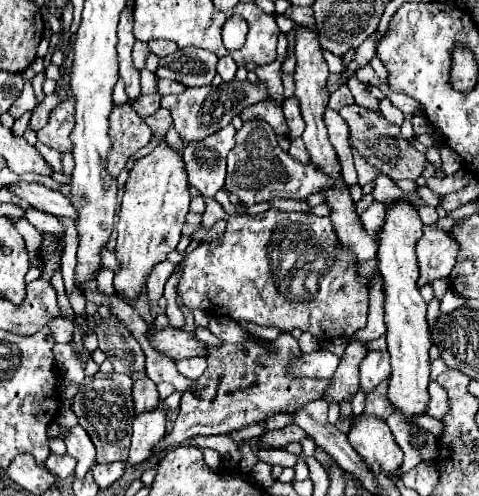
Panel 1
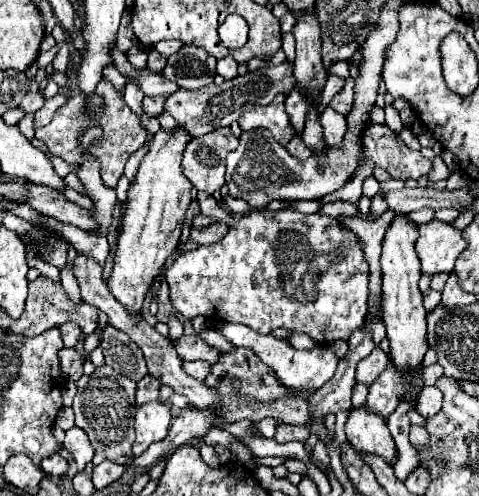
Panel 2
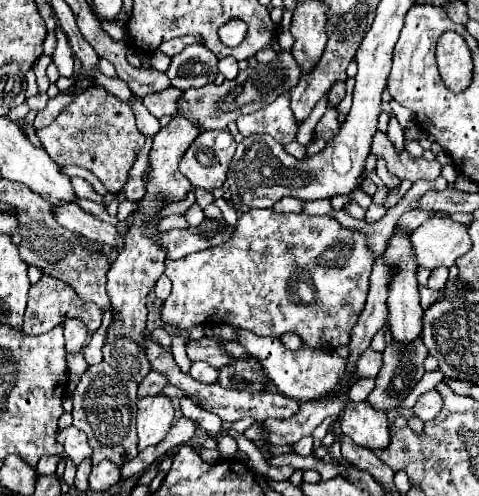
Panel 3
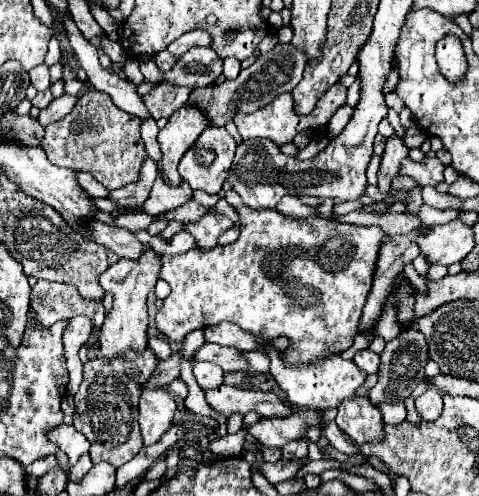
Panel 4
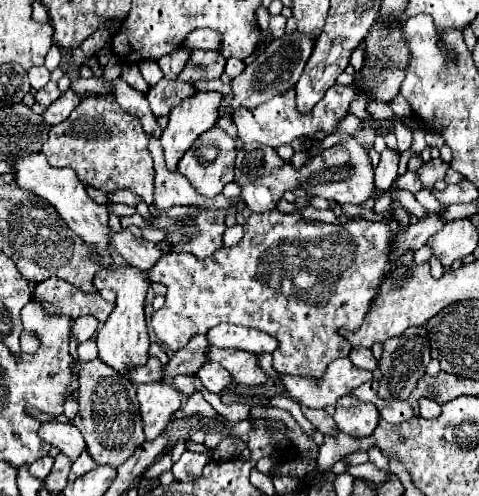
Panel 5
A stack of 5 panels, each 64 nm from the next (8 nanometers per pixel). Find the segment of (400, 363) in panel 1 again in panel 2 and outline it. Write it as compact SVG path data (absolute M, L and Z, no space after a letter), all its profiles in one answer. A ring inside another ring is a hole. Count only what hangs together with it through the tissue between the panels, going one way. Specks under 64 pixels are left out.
M406 214L396 216L382 242L382 320L388 328L390 356L396 366L408 366L414 380L404 396L416 396L422 390L422 358L428 350L426 342L426 310L422 306L422 292L418 290L420 280L420 260L416 256L414 244L418 238L418 228L408 220Z

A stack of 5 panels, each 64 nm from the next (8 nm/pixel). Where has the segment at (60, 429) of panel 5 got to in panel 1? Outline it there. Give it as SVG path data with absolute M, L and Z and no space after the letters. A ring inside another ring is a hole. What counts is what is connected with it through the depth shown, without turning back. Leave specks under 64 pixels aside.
M74 426L70 428L68 436L66 436L66 446L68 446L68 452L70 456L76 458L76 478L84 478L86 472L96 464L96 450L94 450L94 444L90 442L88 438L88 432L84 432L84 428L80 426Z

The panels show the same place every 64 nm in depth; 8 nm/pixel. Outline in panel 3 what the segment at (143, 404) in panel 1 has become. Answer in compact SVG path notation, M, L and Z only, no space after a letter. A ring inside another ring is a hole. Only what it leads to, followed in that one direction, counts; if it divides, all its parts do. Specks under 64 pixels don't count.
M152 370L152 372L142 380L142 384L138 386L138 396L140 396L140 398L142 398L142 396L156 396L156 394L162 392L162 388L164 388L166 384L168 384L168 376Z

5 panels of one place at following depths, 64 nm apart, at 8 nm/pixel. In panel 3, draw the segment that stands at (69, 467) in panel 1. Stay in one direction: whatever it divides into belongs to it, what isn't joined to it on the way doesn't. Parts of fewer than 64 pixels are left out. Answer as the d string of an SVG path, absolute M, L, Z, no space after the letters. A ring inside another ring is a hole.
M42 456L42 460L38 460L38 464L36 464L36 472L40 476L42 474L54 474L58 462L60 462L60 456Z

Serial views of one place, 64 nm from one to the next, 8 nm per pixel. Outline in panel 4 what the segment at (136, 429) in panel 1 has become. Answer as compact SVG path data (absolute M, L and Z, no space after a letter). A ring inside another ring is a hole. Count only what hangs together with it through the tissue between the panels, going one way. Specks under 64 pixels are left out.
M166 388L142 390L140 394L140 430L144 438L144 446L154 444L162 438L162 434L172 426L172 418L176 412L176 396Z

